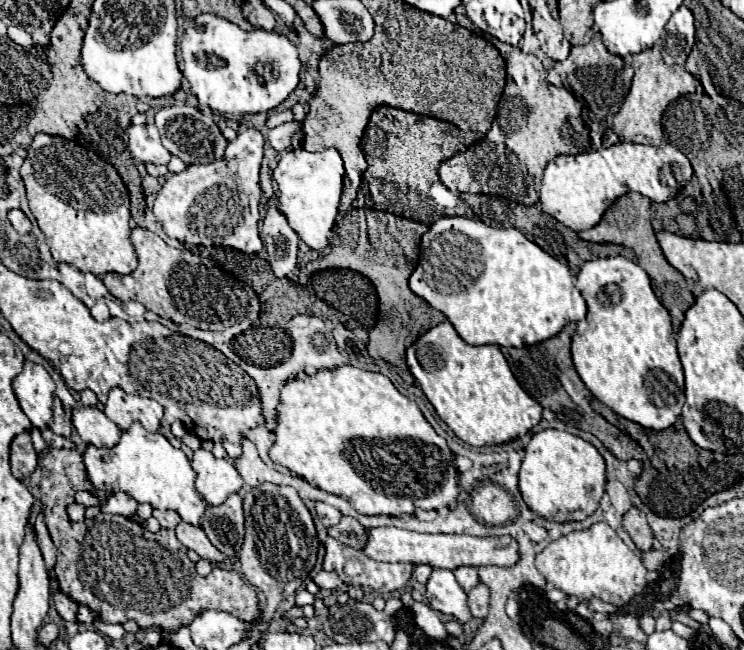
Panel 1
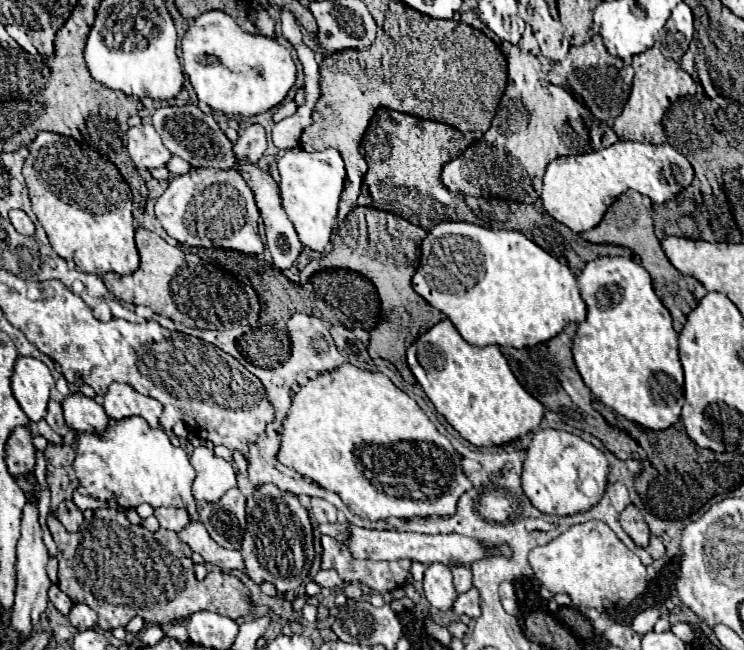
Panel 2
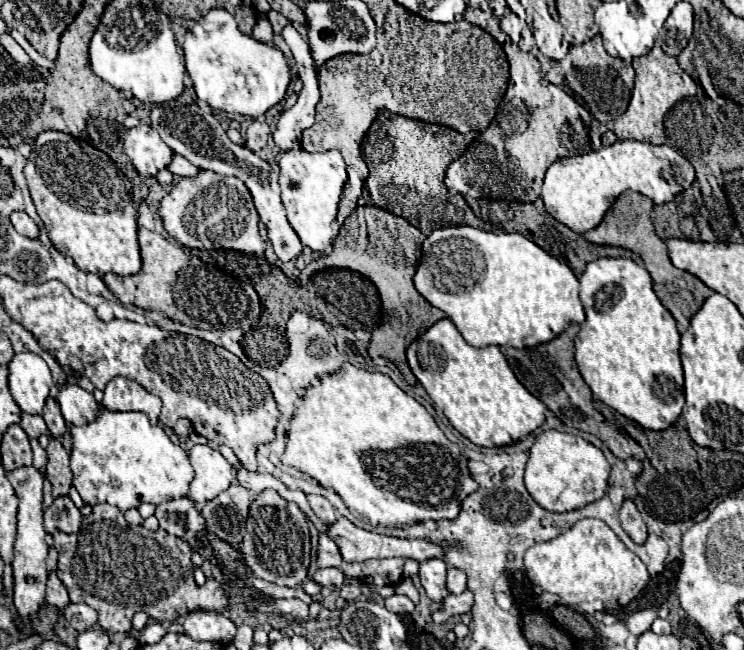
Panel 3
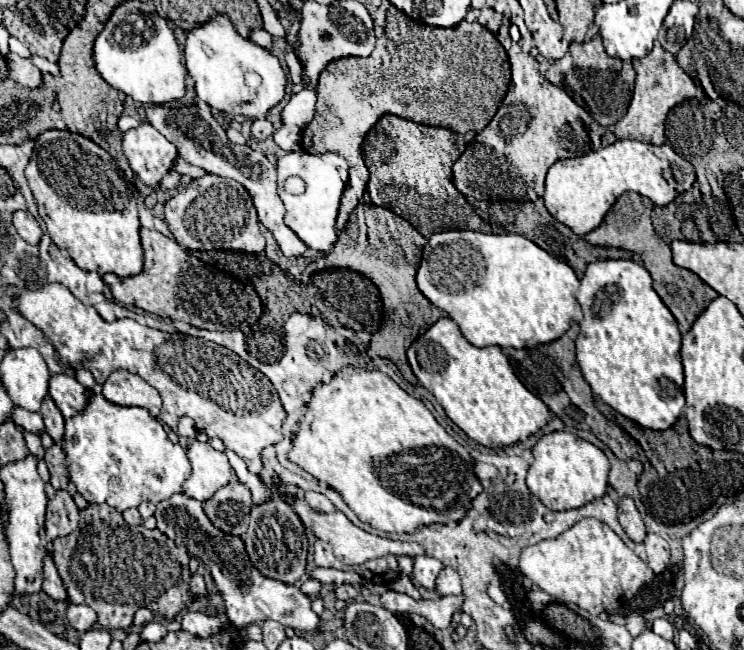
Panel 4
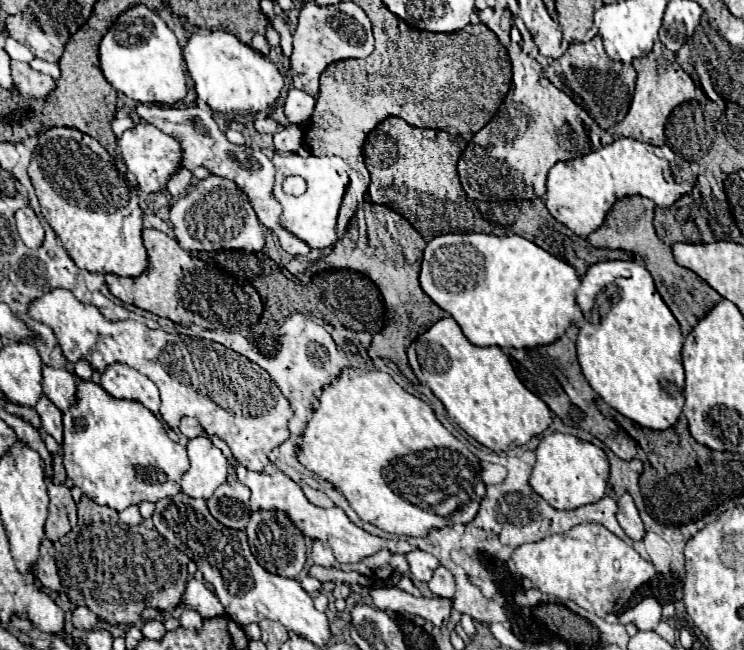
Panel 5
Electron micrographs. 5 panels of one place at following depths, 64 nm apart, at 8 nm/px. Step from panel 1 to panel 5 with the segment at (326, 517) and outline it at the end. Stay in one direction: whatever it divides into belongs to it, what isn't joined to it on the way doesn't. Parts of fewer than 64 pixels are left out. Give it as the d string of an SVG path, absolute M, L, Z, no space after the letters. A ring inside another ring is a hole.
M304 486L304 494L306 494L306 498L308 498L312 504L316 504L316 506L322 506L322 508L330 508L330 506L332 506L332 500L330 500L324 492L320 492L320 490L314 490L314 488L310 488L310 486Z

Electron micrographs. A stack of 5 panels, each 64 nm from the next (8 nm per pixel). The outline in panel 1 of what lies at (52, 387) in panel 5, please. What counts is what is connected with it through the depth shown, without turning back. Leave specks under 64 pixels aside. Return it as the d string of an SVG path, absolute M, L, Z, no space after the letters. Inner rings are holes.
M76 406L70 410L70 420L86 444L96 444L98 448L110 448L120 440L120 428L112 424L96 406Z

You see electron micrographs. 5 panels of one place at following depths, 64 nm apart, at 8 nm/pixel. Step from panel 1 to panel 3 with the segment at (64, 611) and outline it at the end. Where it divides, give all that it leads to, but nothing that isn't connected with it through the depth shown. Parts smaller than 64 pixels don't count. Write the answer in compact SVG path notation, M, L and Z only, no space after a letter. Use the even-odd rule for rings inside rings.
M50 572L48 574L48 582L46 582L46 602L52 604L52 606L58 606L58 608L64 608L64 606L70 604L68 592L62 586L60 578L56 576L56 572Z

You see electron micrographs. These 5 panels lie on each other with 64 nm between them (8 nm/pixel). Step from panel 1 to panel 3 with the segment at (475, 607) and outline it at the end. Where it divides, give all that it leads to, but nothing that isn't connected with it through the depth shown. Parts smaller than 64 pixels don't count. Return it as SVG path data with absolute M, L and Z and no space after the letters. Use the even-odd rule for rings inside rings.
M462 592L462 594L458 594L458 596L454 596L454 594L448 594L444 600L442 600L442 604L440 604L440 608L438 610L434 610L432 612L432 620L436 622L436 624L444 624L450 616L454 616L454 614L468 614L470 612L470 608L472 608L472 602L474 602L474 598L472 598L472 592Z

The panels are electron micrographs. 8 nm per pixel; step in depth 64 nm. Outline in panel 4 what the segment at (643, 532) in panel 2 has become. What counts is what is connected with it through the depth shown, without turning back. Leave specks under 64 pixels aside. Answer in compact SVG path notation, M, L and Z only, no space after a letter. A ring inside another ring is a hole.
M628 496L618 502L618 522L620 522L620 526L624 528L624 532L628 534L630 540L644 542L644 538L646 538L644 522L642 522L636 506L634 506L634 500L628 498Z

